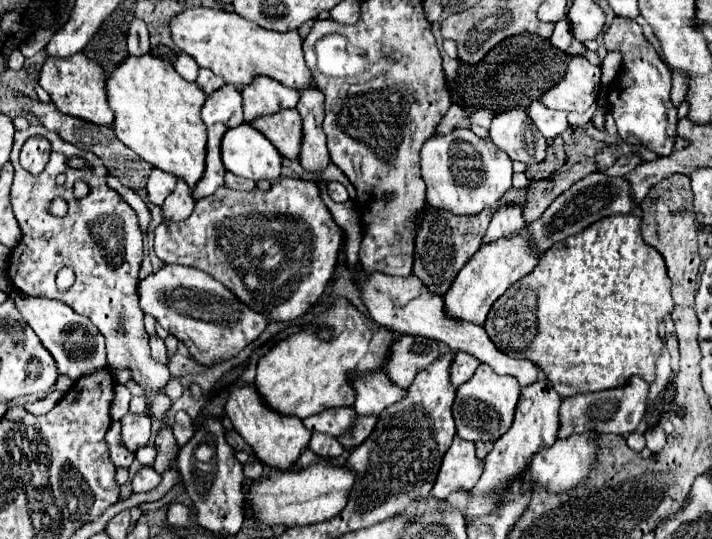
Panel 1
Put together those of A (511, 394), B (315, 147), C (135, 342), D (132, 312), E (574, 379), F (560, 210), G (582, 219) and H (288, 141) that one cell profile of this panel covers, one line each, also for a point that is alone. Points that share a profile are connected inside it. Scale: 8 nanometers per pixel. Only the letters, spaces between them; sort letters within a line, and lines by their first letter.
A
B
C D
E
F G
H

